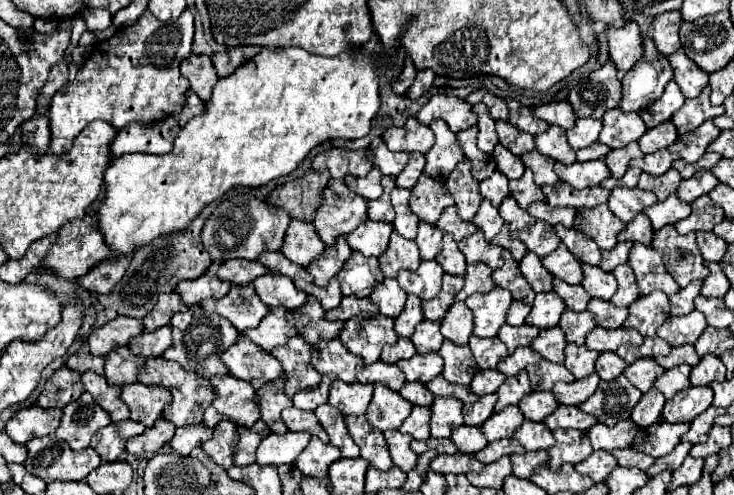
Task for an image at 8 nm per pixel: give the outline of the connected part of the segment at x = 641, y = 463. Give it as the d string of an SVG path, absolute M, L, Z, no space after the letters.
M624 448L624 450L614 450L612 452L612 456L618 460L618 464L620 466L632 466L632 468L640 468L640 470L648 470L650 466L652 466L652 462L654 462L654 458L652 456L644 456L644 454L640 454L640 452L636 452L634 448Z

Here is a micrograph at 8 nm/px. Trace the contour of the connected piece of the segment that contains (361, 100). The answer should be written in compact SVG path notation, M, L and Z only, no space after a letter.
M262 48L262 52L250 60L248 64L240 66L232 76L218 80L218 84L214 86L212 98L206 106L206 112L192 118L180 132L180 136L174 140L174 150L168 152L166 156L152 156L152 154L144 154L144 152L136 152L136 154L124 154L118 156L112 166L106 170L104 182L106 182L106 194L104 200L98 208L92 210L92 214L96 216L96 230L102 232L104 242L110 248L110 256L108 260L116 260L120 256L128 256L132 252L136 252L138 248L142 248L144 244L150 244L154 238L162 236L162 234L174 234L174 232L184 232L190 222L202 212L204 206L208 206L210 202L218 200L220 196L224 196L226 192L230 192L232 188L260 188L266 186L270 180L276 180L280 176L288 176L292 174L302 160L310 154L310 150L322 142L328 140L354 140L354 138L362 138L370 132L370 122L374 118L374 114L380 108L380 96L378 96L378 76L376 76L376 66L374 66L374 54L368 54L366 50L348 50L342 52L336 58L326 58L326 56L316 56L310 52L304 52L300 48Z

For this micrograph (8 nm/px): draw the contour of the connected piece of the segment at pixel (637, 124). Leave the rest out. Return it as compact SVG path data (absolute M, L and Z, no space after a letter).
M614 108L612 112L604 114L602 122L604 128L600 132L600 142L610 148L624 148L646 132L646 124L638 116L638 112L626 114L620 108Z

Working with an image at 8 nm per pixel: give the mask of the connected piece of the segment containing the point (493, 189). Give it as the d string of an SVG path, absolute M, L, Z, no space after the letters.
M494 172L490 178L480 182L480 194L484 198L488 198L496 208L500 206L500 202L510 194L508 190L508 178L502 172Z

